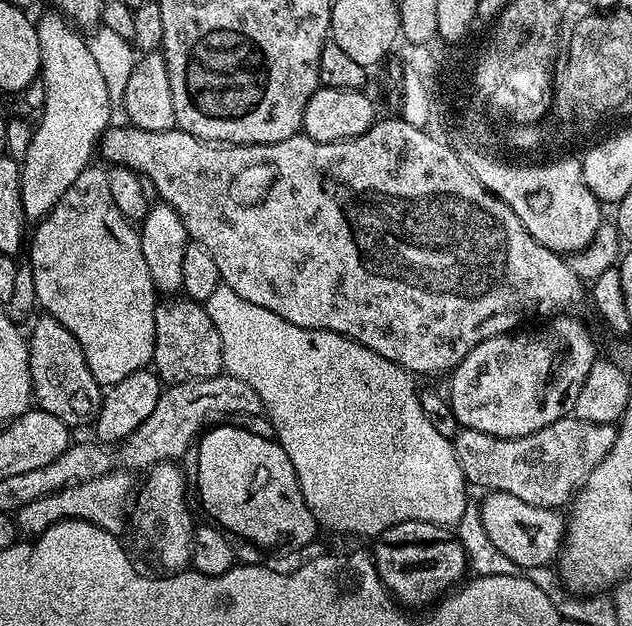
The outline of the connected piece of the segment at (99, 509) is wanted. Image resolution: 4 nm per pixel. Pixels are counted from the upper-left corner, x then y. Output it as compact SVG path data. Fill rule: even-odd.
M115 475L99 476L86 480L83 484L74 484L53 492L51 496L43 496L18 510L18 524L31 534L39 534L59 520L85 520L108 532L123 533L126 528L126 509L134 496L134 484L128 480L115 480ZM124 507L125 512L124 512ZM20 516L20 520L19 520Z

